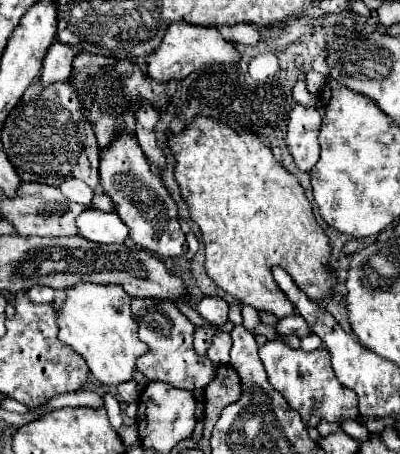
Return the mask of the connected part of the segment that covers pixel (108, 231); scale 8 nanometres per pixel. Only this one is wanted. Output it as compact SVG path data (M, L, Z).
M84 210L76 218L78 236L98 242L98 244L124 244L128 238L128 228L116 212Z

